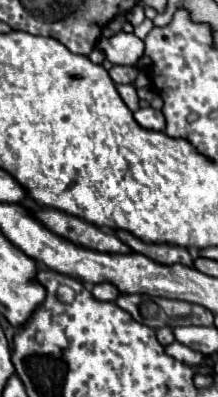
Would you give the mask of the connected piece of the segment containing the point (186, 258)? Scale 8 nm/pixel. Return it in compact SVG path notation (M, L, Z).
M116 231L116 235L120 237L122 243L126 243L132 251L146 255L148 259L154 259L156 263L166 263L166 265L174 265L174 263L182 263L186 267L194 267L194 259L192 255L182 249L182 247L174 247L174 245L154 245L154 243L144 243L142 239L134 237L128 231Z

